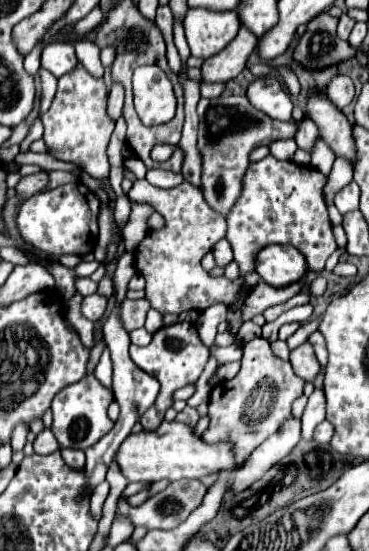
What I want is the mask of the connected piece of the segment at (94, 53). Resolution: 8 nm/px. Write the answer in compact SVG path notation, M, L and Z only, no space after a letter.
M77 40L73 46L75 46L75 52L77 52L79 62L91 74L95 74L97 78L101 78L103 76L103 64L101 64L101 58L99 58L101 48L93 40Z

